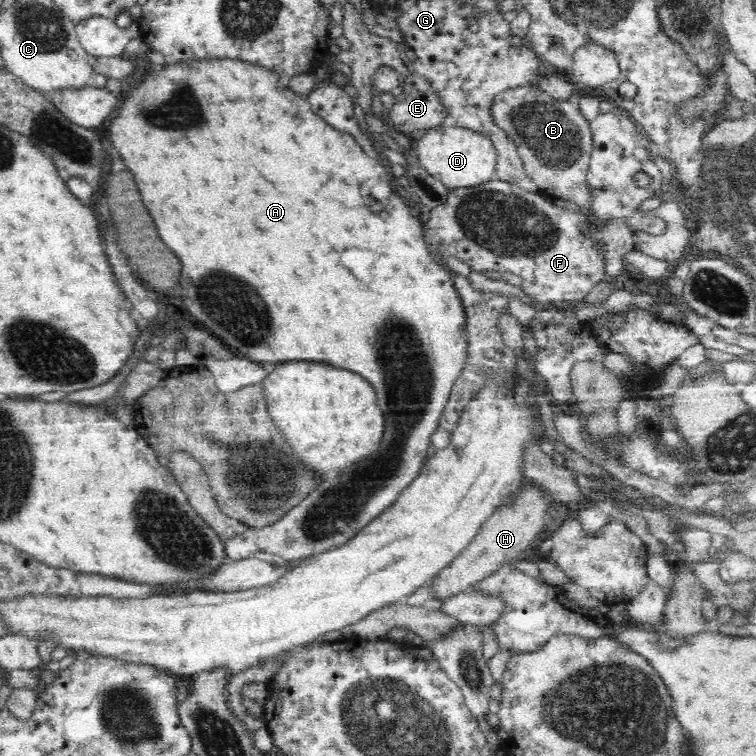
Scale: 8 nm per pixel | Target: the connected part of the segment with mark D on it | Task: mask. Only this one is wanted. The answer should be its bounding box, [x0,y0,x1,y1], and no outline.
[413,126,497,189]

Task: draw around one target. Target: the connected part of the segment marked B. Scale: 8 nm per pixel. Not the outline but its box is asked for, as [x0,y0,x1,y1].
[491,82,594,211]

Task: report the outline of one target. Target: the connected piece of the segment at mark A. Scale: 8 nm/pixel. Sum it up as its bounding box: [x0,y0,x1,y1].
[103,59,468,565]

